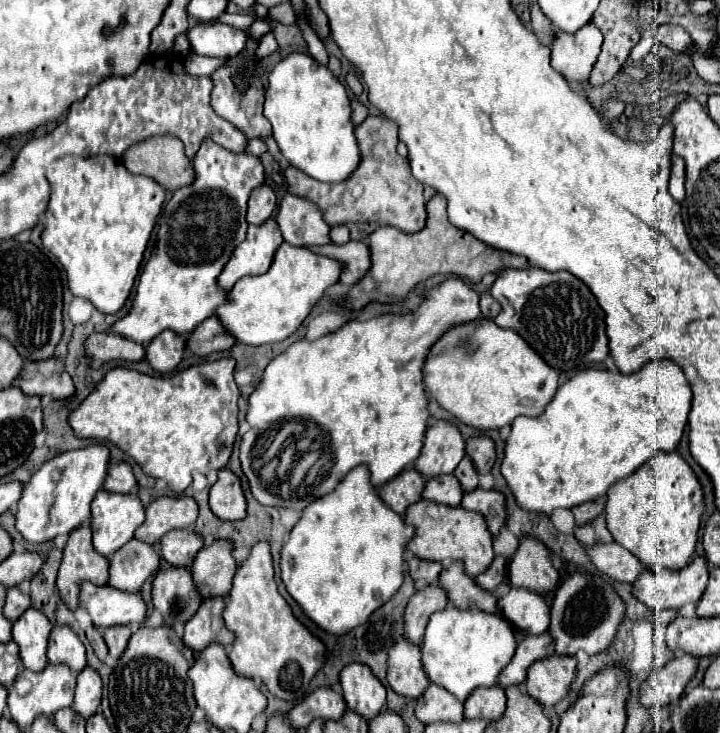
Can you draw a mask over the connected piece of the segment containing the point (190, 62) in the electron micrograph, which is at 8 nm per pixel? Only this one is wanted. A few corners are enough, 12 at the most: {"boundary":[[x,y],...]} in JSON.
{"boundary":[[198,57],[184,59],[186,75],[202,77],[218,69],[224,59]]}

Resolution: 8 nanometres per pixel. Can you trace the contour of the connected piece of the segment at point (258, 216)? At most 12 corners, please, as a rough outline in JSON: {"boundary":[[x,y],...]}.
{"boundary":[[260,185],[248,199],[246,221],[266,223],[276,211],[270,185]]}

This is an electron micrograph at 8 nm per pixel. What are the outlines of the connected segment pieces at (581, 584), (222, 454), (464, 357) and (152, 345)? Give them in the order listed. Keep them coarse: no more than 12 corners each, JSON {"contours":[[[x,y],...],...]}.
{"contours":[[[574,573],[556,591],[556,655],[608,649],[622,601],[606,577]],[[234,359],[116,367],[68,415],[184,493],[226,467]],[[484,317],[430,347],[426,393],[474,429],[538,417],[558,373]],[[160,333],[146,345],[146,361],[170,373],[182,361],[176,333]]]}

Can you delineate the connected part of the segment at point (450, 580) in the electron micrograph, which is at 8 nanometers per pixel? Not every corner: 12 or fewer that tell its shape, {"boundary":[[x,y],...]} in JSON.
{"boundary":[[460,561],[442,569],[440,587],[458,609],[498,613],[498,599],[466,577]]}

